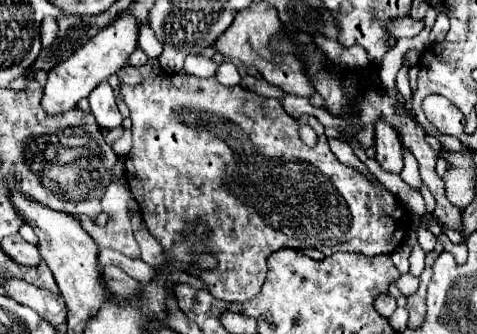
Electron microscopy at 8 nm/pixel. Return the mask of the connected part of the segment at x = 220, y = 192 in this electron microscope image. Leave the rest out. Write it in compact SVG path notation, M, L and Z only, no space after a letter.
M164 73L164 77L156 75L156 79L150 77L146 81L138 83L138 85L120 85L120 97L130 109L132 139L134 139L132 149L126 157L124 177L128 181L128 187L134 195L134 199L138 201L138 207L140 207L140 213L146 221L146 227L162 243L164 249L172 247L172 239L180 239L180 235L184 231L190 231L196 221L202 221L210 227L210 239L208 239L208 245L204 249L212 251L218 257L220 265L218 265L216 271L210 271L210 273L192 271L192 275L200 277L208 285L210 293L216 299L234 301L234 303L244 303L244 301L252 299L260 291L260 287L266 279L266 259L278 249L306 249L306 247L312 247L312 249L322 251L324 255L332 255L332 253L338 253L338 251L356 251L356 253L364 253L368 257L380 255L380 253L390 255L392 251L396 251L396 247L402 243L406 233L412 229L410 211L406 211L406 207L398 201L398 197L392 191L388 191L378 181L370 181L368 175L364 175L362 171L358 171L354 167L348 167L348 165L338 161L338 157L328 147L328 139L324 135L324 125L312 115L304 115L304 123L314 127L314 131L318 133L318 145L316 147L304 145L298 137L298 121L284 111L284 107L278 99L262 97L254 91L248 91L248 89L240 87L240 85L224 87L216 81L216 77L200 79L196 75L182 75L182 73Z

